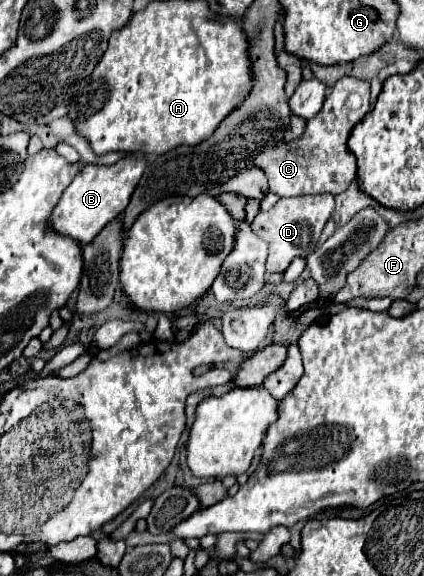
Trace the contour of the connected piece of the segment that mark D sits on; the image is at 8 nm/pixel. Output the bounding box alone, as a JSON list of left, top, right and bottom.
[251,194,335,274]

